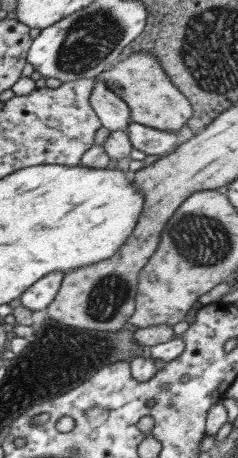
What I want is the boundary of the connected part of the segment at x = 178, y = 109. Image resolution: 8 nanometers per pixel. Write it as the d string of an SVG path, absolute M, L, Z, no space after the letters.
M135 52L119 59L109 70L103 70L98 79L106 88L119 96L129 108L130 121L161 131L179 131L191 117L189 100L169 81L158 59L149 52Z

